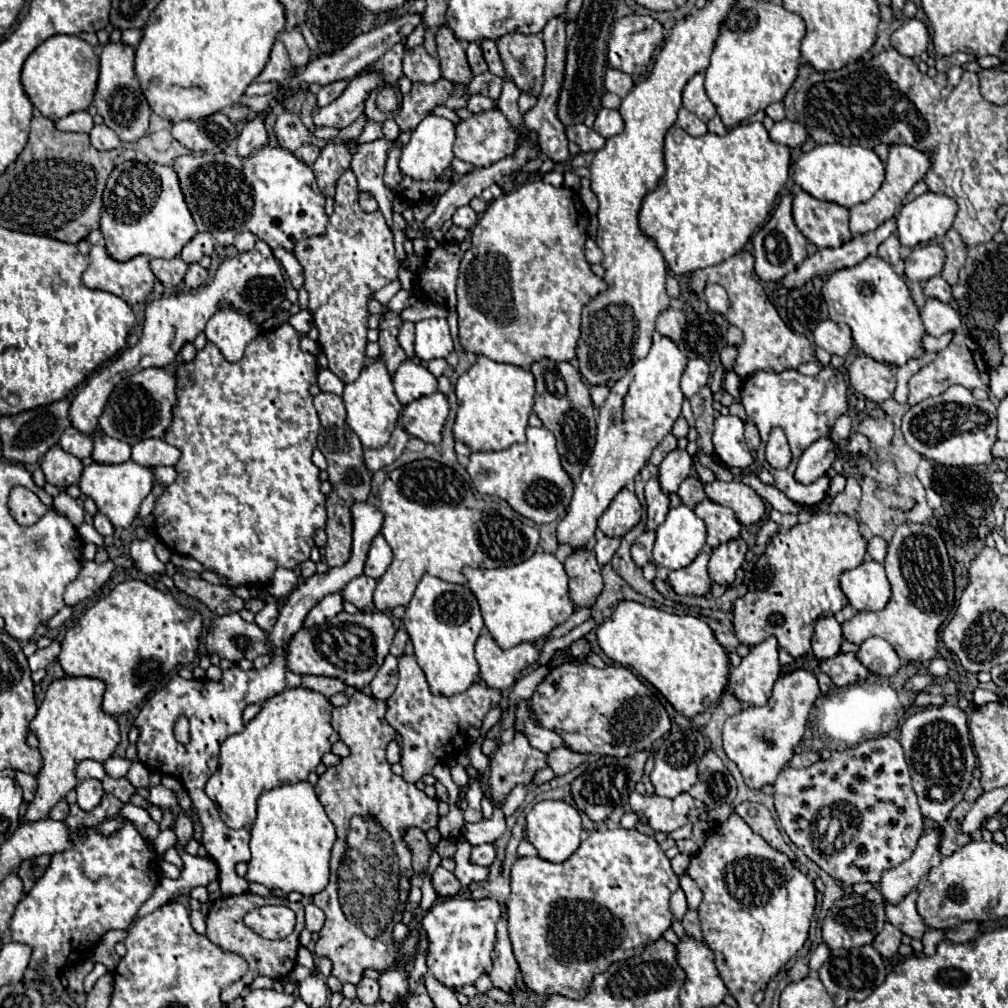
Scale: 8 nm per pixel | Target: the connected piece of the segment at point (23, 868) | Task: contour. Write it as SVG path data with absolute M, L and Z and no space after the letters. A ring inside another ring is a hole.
M38 855L38 857L26 859L26 861L20 863L18 875L24 881L24 893L28 893L32 889L32 885L36 883L36 879L46 871L48 863L50 863L50 857L48 855Z

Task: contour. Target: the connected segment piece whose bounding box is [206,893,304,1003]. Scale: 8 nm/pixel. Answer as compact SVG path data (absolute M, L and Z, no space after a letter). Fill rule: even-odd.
M254 893L230 895L230 897L222 897L222 899L218 899L218 901L212 903L212 907L208 911L208 917L206 917L206 923L208 923L206 937L214 945L218 945L224 951L230 951L230 953L236 953L236 955L244 957L244 961L248 963L246 975L242 975L236 983L232 983L226 989L222 989L222 1001L230 1003L230 1001L234 1001L238 997L238 993L242 991L242 987L250 985L258 975L268 975L268 977L278 979L278 977L286 977L294 969L294 965L296 965L296 951L298 951L298 935L304 929L304 905L302 903L290 903L288 899L280 899L280 897L260 897L260 895L254 895ZM280 903L286 905L286 907L290 907L296 913L296 929L286 939L268 941L268 939L262 939L256 933L252 933L248 927L244 927L242 917L250 909L262 907L262 905L280 905ZM274 971L280 973L280 975L276 975Z

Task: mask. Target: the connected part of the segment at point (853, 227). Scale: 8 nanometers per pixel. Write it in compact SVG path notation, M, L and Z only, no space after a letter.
M902 143L890 145L890 155L888 155L888 161L886 161L886 179L884 179L880 191L870 201L858 203L850 209L850 231L854 235L874 231L884 221L896 217L896 213L902 205L902 199L912 191L912 187L920 179L924 179L924 175L928 173L930 167L932 167L932 155L928 151L920 151L920 149L914 149L910 145L902 145Z

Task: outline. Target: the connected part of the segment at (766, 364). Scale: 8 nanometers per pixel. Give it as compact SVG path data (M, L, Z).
M742 251L720 265L694 271L688 281L688 291L696 295L702 293L704 287L710 283L718 283L726 289L730 297L730 309L726 313L726 319L730 325L742 329L744 333L744 345L738 349L738 357L734 361L734 373L742 381L756 375L758 371L782 373L786 369L796 369L800 363L814 359L810 341L804 335L796 335L792 329L788 329L786 323L780 319L776 307L770 303L764 287L754 275L754 261L756 259L750 251Z

